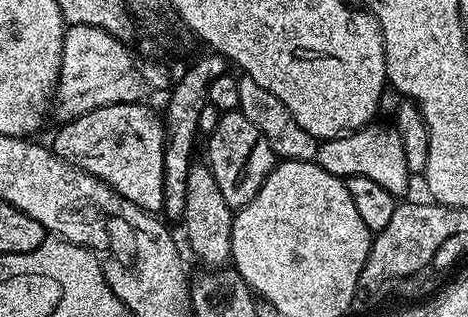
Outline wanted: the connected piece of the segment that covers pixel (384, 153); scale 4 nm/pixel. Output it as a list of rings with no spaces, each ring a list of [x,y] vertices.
[[[369,124],[359,130],[342,134],[338,138],[325,138],[317,145],[314,161],[326,172],[336,178],[349,179],[354,176],[366,176],[366,180],[374,180],[382,184],[393,196],[404,196],[408,190],[410,175],[406,168],[406,156],[402,148],[402,140],[395,129],[387,130],[384,126]]]

